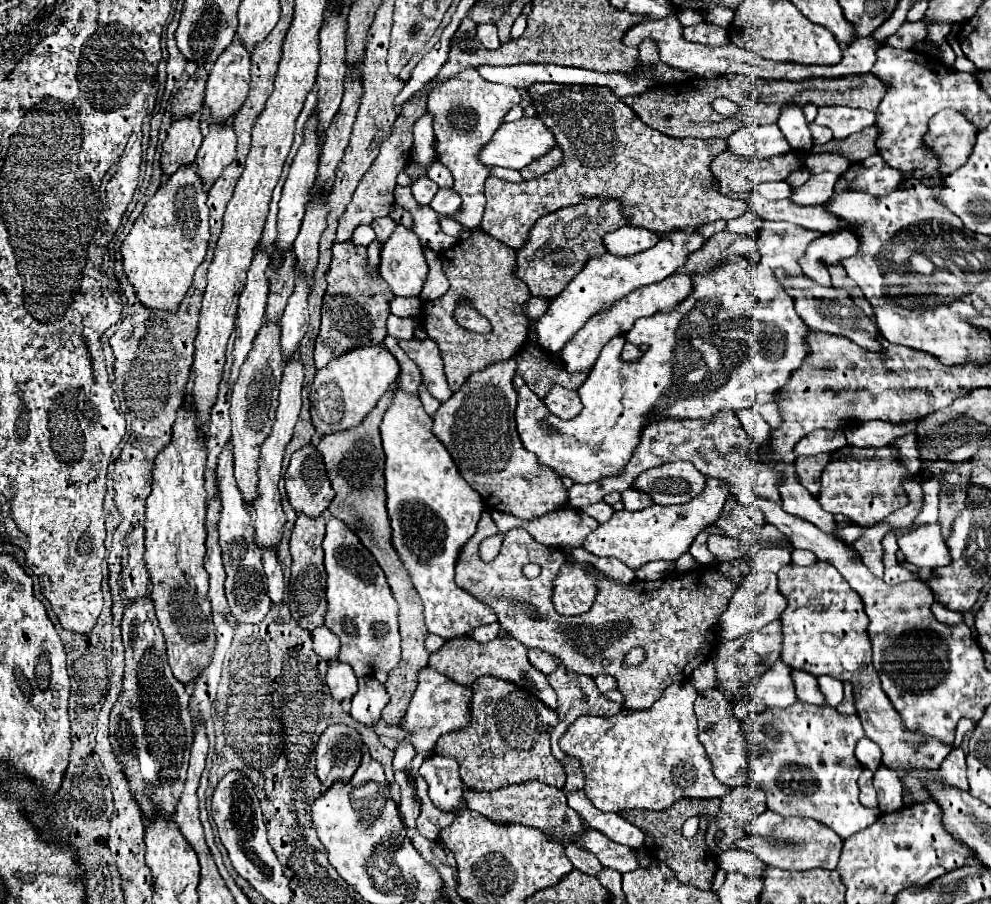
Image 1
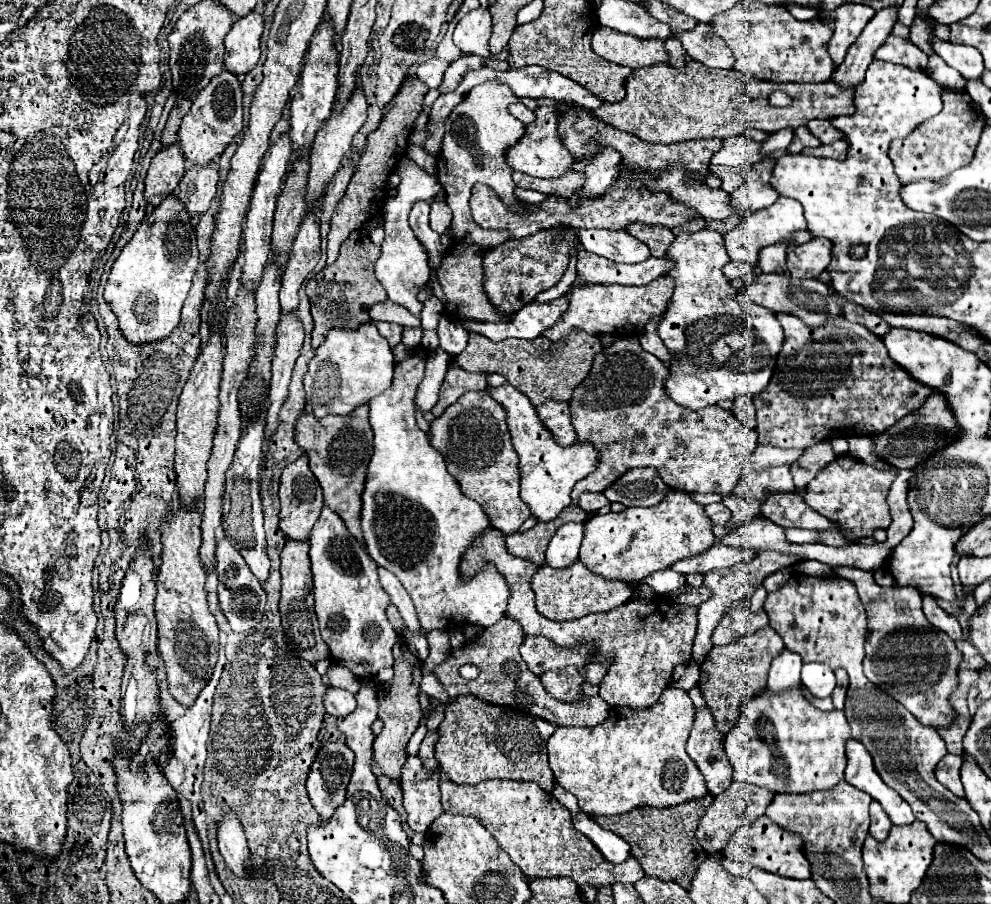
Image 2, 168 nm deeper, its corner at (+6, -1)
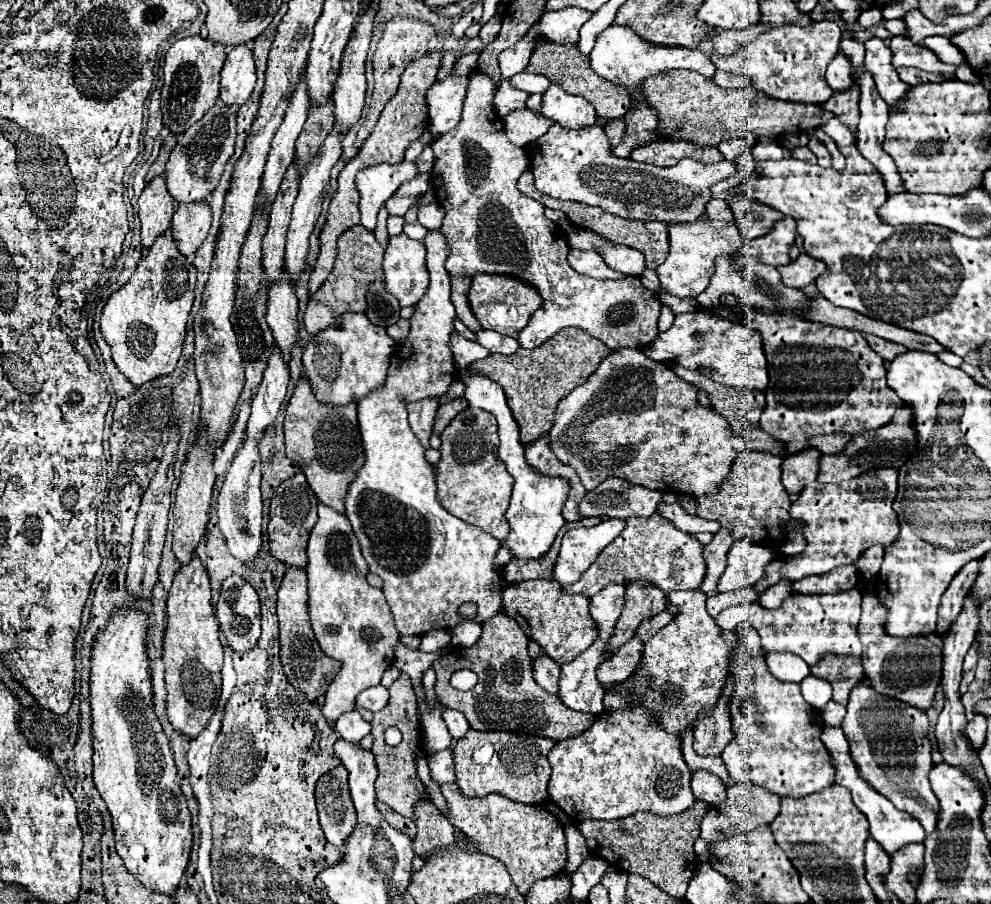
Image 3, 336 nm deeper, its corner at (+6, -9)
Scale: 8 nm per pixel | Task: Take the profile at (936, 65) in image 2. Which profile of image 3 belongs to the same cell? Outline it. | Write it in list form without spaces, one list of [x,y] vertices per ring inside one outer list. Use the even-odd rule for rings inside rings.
[[[892,36],[890,48],[892,48],[892,54],[894,54],[892,56],[894,66],[914,66],[914,68],[934,72],[934,74],[942,74],[942,76],[954,76],[954,72],[956,72],[956,68],[952,64],[942,62],[928,48],[912,44],[912,40],[908,40],[906,36]]]

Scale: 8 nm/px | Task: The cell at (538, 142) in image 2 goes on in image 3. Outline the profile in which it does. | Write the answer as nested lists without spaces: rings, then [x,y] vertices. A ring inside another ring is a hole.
[[[554,124],[544,136],[538,138],[538,142],[534,142],[534,150],[528,152],[528,158],[534,184],[542,194],[600,206],[604,212],[630,220],[658,220],[666,224],[704,218],[706,204],[712,198],[710,186],[714,184],[714,178],[730,178],[738,170],[736,162],[730,160],[702,164],[684,158],[670,168],[622,160],[610,152],[608,138],[598,124],[578,130]]]

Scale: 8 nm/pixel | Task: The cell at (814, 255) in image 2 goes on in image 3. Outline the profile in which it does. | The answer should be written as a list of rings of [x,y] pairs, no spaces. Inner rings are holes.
[[[800,254],[796,260],[792,260],[790,264],[778,268],[782,282],[790,288],[804,288],[800,284],[812,284],[816,282],[816,276],[820,276],[820,272],[824,272],[824,262],[822,260],[812,260],[808,258],[808,254]]]

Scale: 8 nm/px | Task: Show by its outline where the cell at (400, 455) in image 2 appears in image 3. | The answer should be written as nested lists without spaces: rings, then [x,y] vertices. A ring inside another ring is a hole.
[[[440,230],[428,232],[424,244],[428,250],[426,266],[430,272],[430,286],[416,304],[416,312],[410,318],[408,340],[402,342],[392,356],[386,384],[358,402],[358,422],[366,450],[366,462],[360,468],[356,480],[350,484],[346,496],[346,518],[350,520],[352,530],[360,542],[362,556],[366,558],[370,572],[378,574],[384,580],[384,596],[390,604],[396,628],[402,636],[422,636],[432,630],[452,630],[466,620],[458,610],[464,602],[472,602],[478,606],[478,612],[472,620],[484,624],[504,610],[502,594],[506,588],[504,578],[494,568],[494,556],[500,548],[500,542],[486,534],[482,528],[476,528],[474,524],[452,516],[440,504],[436,496],[434,466],[428,464],[428,460],[424,458],[424,446],[416,440],[408,424],[408,402],[416,402],[422,396],[444,396],[450,382],[456,378],[452,354],[448,348],[448,340],[454,330],[452,320],[456,318],[454,306],[450,302],[450,274],[444,268],[448,246]]]

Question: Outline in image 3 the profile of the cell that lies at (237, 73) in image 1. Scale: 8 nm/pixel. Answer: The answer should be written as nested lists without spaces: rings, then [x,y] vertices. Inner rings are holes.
[[[220,100],[212,106],[208,114],[202,116],[192,128],[188,128],[174,146],[170,160],[166,164],[166,182],[168,192],[176,202],[192,202],[206,200],[208,194],[218,186],[218,180],[224,172],[224,164],[234,154],[236,142],[236,112],[228,108],[228,104],[220,104]]]

